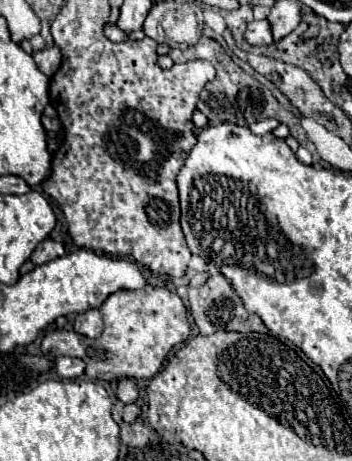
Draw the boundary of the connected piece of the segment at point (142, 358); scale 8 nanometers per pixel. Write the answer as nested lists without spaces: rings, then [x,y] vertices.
[[[145,286],[139,290],[119,290],[111,294],[99,308],[105,328],[99,338],[91,340],[71,330],[57,330],[43,338],[41,350],[45,356],[73,356],[81,358],[85,366],[85,376],[91,380],[117,382],[121,378],[147,380],[153,378],[167,354],[189,338],[187,308],[183,300],[169,288]]]

